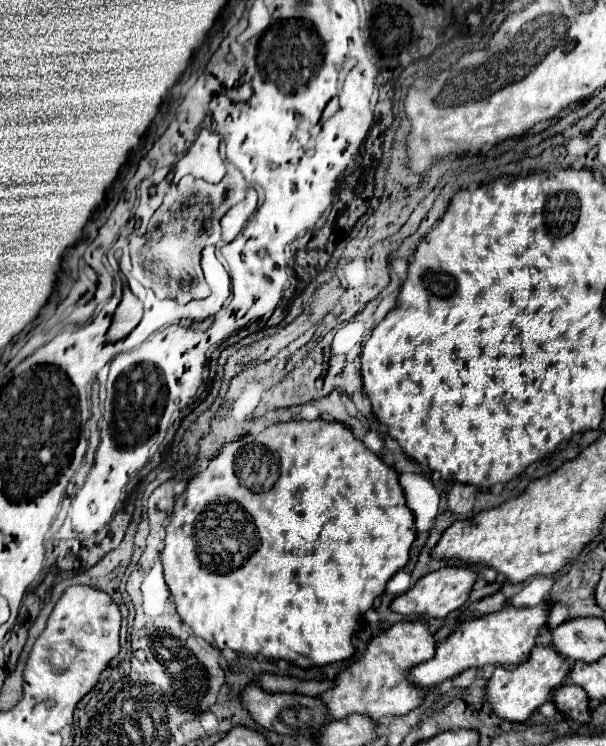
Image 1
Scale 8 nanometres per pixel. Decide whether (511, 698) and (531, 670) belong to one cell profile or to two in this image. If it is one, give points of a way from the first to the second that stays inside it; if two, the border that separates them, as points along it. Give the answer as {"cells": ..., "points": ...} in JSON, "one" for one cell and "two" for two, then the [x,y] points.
{"cells":"one","points":[[517,681]]}

